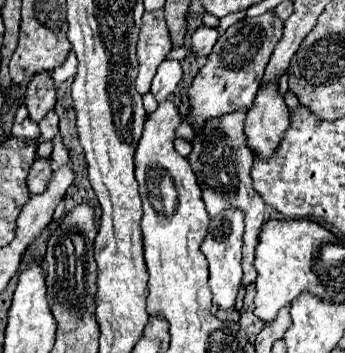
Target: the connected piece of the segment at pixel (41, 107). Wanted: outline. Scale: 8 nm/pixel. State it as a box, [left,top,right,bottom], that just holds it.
[24,72,56,122]

